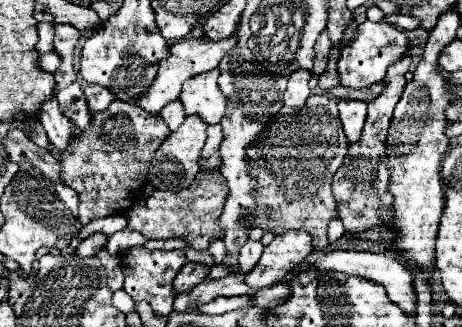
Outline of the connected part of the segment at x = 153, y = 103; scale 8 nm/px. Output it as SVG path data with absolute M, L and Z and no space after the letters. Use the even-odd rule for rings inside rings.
M236 37L224 39L224 41L208 41L208 39L182 39L170 45L170 55L166 59L162 59L162 63L158 63L158 75L154 79L154 85L150 85L146 89L146 95L142 95L142 99L138 99L138 107L144 107L144 111L148 113L158 113L162 107L166 107L170 101L178 99L178 93L182 89L182 83L194 75L212 71L218 67L218 63L222 61L222 57L226 55L226 51L230 51L236 45Z

